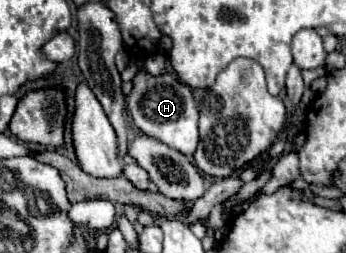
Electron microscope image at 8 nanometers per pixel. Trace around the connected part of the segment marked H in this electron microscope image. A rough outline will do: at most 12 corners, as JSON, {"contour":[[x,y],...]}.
{"contour":[[140,70],[126,104],[134,124],[190,158],[199,110],[172,72]]}

